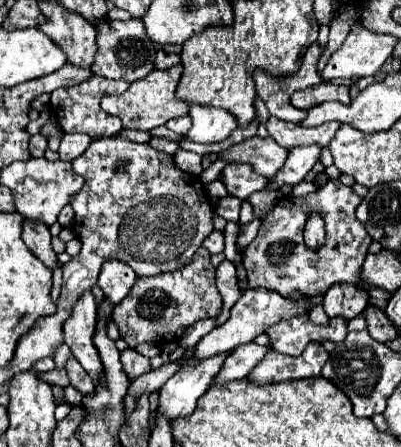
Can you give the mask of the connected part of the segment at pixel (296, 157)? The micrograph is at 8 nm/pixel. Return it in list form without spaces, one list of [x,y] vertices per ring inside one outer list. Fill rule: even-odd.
[[[307,145],[307,147],[295,147],[289,151],[289,159],[285,167],[271,177],[269,181],[275,183],[277,187],[283,187],[285,183],[297,185],[303,181],[303,177],[313,169],[313,165],[321,157],[321,147],[319,145]]]

